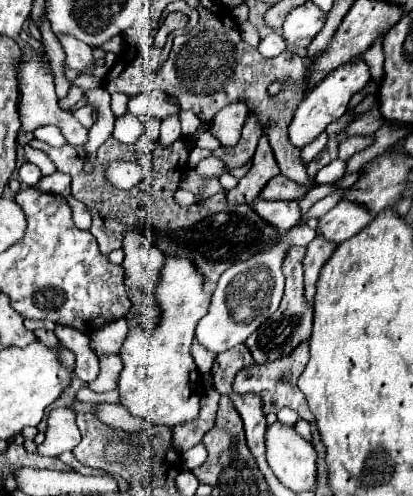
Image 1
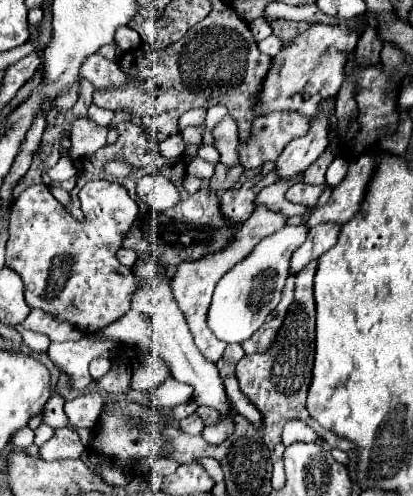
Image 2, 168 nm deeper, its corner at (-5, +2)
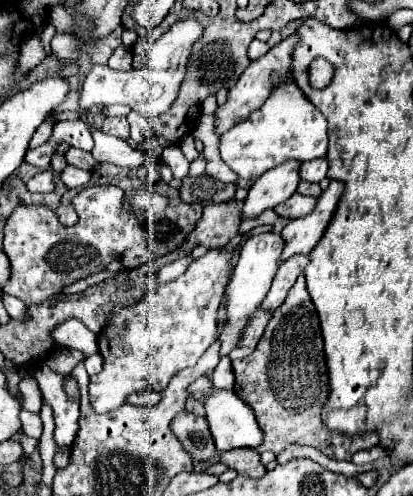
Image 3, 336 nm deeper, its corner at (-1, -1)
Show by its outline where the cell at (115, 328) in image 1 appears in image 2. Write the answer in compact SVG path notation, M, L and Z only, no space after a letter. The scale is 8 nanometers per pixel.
M83 337L81 341L69 341L69 343L51 343L49 345L49 359L53 365L69 377L73 383L73 389L85 391L91 383L93 377L89 375L89 363L97 357L107 357L113 359L113 349L117 343L113 341L93 341Z

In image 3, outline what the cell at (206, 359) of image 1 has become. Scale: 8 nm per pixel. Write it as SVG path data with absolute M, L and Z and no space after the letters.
M235 246L231 250L225 250L225 248L209 250L205 256L193 260L177 280L159 286L155 292L149 292L133 306L113 312L107 328L97 338L99 354L103 356L103 370L89 378L91 380L89 402L95 412L103 414L121 406L131 392L141 392L141 390L163 392L179 370L197 364L197 360L205 354L211 342L217 340L217 310L225 292L225 284L233 270L231 260L239 252L241 252L241 246Z

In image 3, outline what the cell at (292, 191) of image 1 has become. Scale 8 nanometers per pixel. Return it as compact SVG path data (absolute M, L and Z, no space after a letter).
M295 192L289 200L285 200L283 204L279 204L279 208L275 208L275 212L283 218L301 218L301 216L307 216L317 204L317 198L313 196L303 196L299 192Z

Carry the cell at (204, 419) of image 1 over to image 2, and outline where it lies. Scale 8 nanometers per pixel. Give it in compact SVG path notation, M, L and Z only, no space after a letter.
M195 413L189 415L189 417L185 417L185 419L181 419L181 431L183 431L183 433L189 433L189 435L201 435L203 427L205 427L205 423L203 423Z

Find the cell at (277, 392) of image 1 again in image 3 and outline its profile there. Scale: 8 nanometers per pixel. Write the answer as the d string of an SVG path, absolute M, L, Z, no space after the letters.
M303 274L289 290L285 302L273 312L273 318L269 320L255 352L243 360L233 360L233 372L235 392L245 404L253 408L257 424L263 432L263 444L259 444L259 452L271 450L279 454L287 444L297 442L319 448L335 460L351 460L355 452L369 450L379 442L375 432L347 438L341 432L329 430L321 422L321 408L329 394L327 366L319 318L305 288Z

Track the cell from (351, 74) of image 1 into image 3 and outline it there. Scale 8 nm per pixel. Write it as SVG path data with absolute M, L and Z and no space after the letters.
M287 160L287 164L279 164L279 168L271 168L271 172L265 172L259 180L255 180L245 198L243 218L259 216L263 210L285 202L297 190L301 180L299 168L301 164L295 164L295 160Z

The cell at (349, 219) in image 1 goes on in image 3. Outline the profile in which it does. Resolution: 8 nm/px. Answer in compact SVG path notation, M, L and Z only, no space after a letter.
M299 254L299 256L291 256L291 260L285 260L279 270L277 270L277 276L273 280L273 286L267 294L267 298L263 300L261 308L269 308L269 310L275 310L283 304L287 292L291 290L291 286L295 284L297 276L305 270L305 266L309 264L309 254Z

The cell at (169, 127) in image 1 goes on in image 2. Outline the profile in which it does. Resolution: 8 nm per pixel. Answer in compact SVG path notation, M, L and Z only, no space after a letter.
M177 133L177 135L167 137L167 139L159 145L159 149L161 149L161 155L171 157L171 159L179 159L179 157L185 153L185 141L181 139L181 133Z

